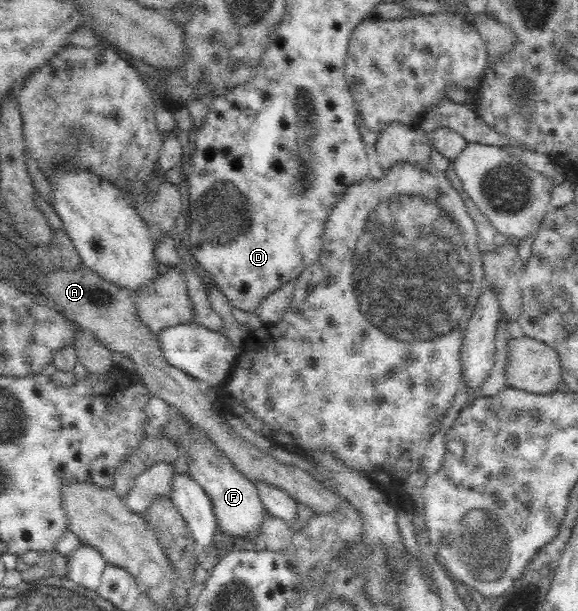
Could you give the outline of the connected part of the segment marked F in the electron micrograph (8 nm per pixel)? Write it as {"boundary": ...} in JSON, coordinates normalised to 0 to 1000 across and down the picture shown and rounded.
{"boundary":[[[291,661],[285,689],[275,696],[282,717],[294,722],[313,745],[324,748],[324,777],[344,794],[365,818],[369,845],[377,866],[393,876],[412,879],[445,874],[452,859],[457,827],[446,799],[438,795],[401,759],[401,755],[375,732],[375,727],[336,692]]]}

